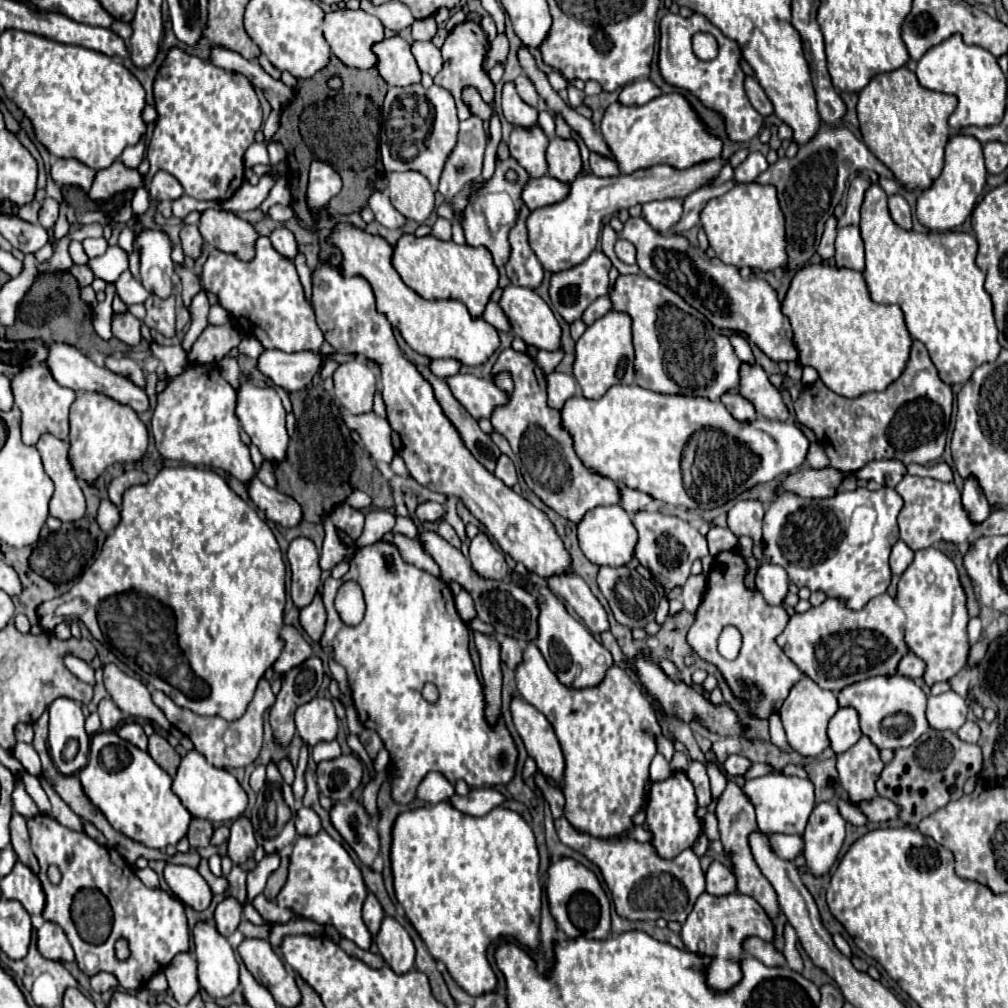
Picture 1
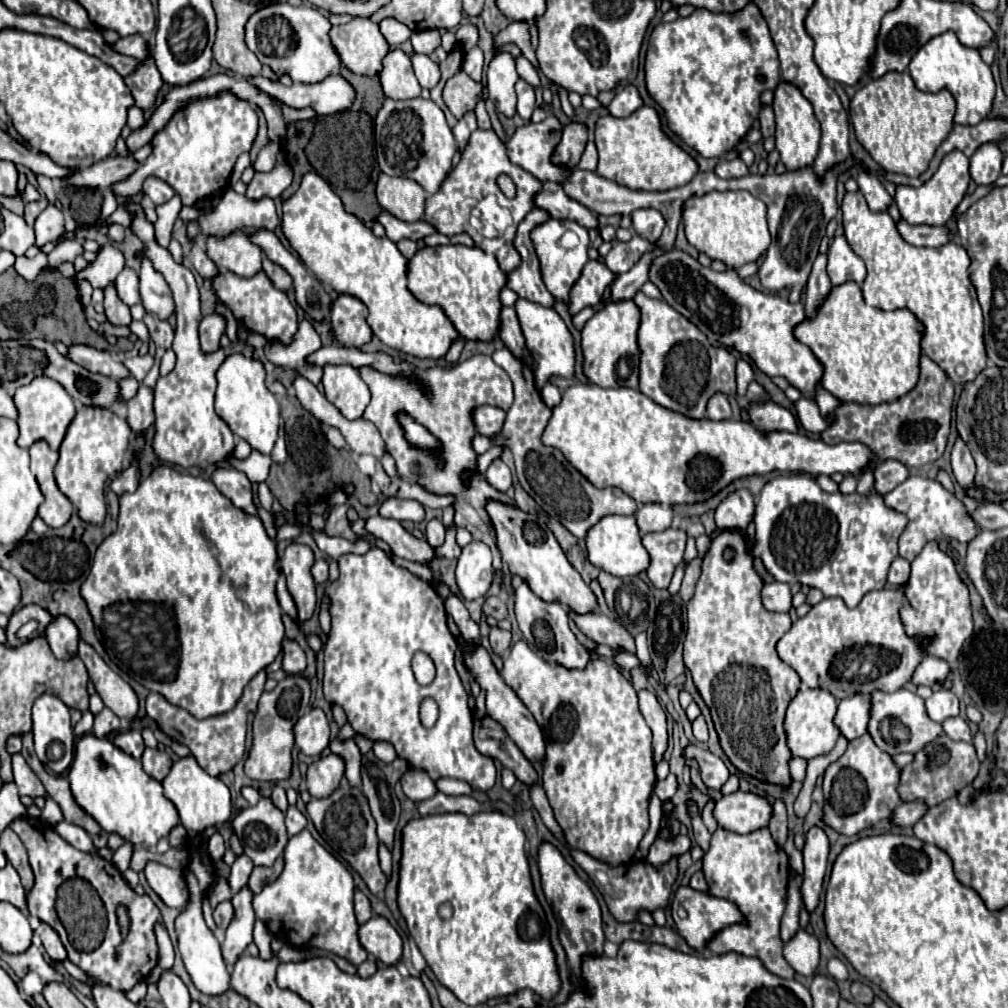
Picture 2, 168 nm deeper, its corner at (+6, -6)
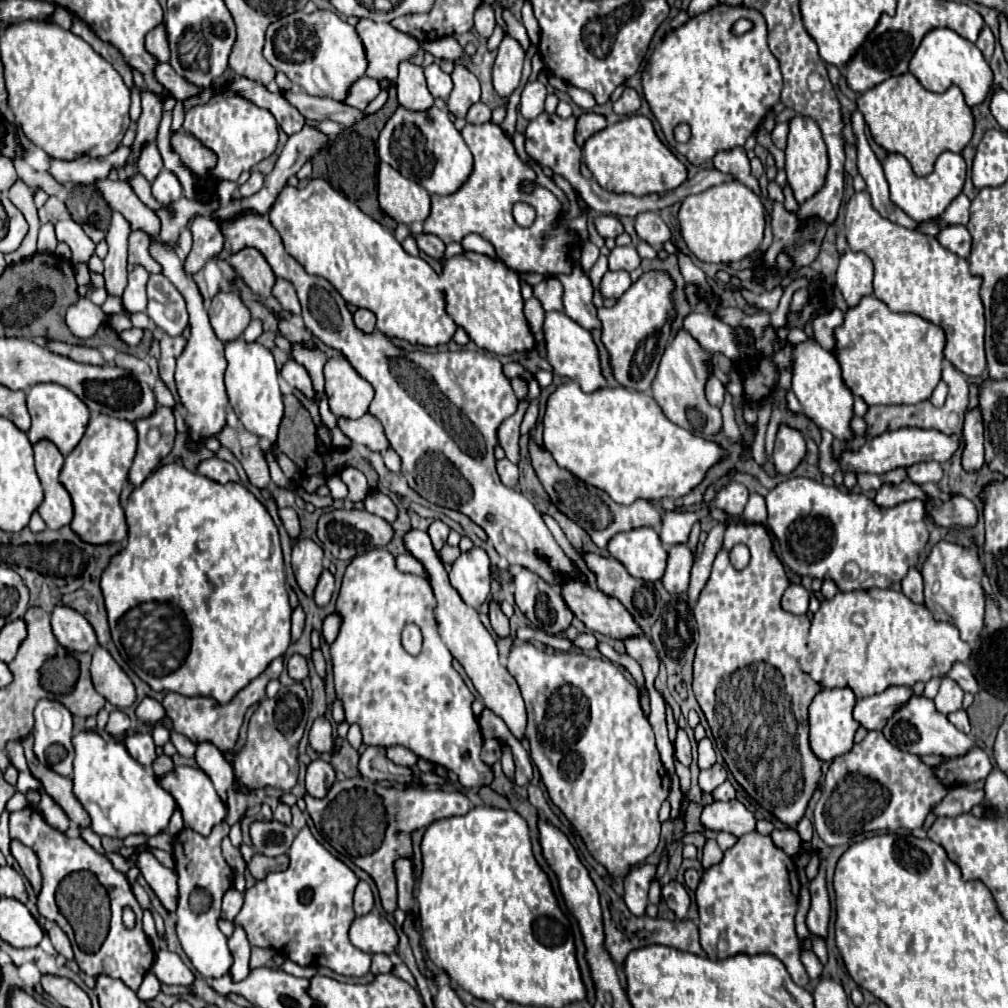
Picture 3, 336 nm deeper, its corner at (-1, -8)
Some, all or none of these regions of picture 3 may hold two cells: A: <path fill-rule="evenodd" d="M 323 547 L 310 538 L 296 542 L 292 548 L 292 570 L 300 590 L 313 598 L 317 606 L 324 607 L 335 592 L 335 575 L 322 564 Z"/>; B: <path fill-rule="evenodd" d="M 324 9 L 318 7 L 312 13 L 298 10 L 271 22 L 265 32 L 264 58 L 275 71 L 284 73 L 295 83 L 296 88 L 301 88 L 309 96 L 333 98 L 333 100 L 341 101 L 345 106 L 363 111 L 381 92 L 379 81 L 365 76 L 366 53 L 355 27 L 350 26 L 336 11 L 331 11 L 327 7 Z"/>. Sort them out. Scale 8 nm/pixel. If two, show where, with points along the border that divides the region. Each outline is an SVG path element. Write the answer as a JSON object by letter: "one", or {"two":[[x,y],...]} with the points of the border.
{"A":{"two":[[324,565],[315,585],[313,597]]},"B":{"two":[[364,75],[362,74],[358,77],[347,88],[345,96],[341,101]]}}

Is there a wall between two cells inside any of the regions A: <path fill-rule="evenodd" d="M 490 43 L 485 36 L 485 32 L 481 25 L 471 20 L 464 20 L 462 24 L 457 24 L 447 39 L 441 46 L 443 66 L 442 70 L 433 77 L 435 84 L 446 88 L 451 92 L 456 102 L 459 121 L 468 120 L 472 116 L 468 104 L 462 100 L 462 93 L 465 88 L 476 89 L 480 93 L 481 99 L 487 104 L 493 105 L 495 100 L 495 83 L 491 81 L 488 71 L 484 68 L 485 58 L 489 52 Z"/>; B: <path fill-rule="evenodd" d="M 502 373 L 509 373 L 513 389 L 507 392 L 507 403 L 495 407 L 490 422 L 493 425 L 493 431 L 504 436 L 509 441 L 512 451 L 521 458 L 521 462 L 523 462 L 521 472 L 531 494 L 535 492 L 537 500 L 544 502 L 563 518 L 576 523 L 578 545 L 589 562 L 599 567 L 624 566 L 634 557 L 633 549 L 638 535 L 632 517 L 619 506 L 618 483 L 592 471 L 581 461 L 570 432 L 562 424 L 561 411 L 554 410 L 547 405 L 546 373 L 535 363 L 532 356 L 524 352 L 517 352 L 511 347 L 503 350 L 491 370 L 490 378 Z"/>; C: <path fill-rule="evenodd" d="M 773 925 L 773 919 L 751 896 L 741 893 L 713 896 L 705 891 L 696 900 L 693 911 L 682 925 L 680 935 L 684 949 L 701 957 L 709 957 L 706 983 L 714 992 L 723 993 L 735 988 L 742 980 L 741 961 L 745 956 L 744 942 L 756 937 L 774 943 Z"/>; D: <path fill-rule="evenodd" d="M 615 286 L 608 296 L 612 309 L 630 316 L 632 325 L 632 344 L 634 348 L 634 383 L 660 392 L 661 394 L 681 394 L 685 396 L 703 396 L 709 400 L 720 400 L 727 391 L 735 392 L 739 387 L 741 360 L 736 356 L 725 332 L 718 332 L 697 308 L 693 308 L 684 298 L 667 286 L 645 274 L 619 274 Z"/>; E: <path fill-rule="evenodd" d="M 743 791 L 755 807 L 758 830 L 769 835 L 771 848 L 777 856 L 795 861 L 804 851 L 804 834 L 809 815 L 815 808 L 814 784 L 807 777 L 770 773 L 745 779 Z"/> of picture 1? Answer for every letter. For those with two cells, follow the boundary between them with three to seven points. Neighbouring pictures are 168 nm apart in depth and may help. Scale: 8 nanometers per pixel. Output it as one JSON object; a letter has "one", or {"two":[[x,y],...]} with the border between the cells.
{"A":"one","B":{"two":[[618,503],[593,507],[576,523]]},"C":"one","D":"one","E":{"two":[[769,835],[774,832],[801,835]]}}

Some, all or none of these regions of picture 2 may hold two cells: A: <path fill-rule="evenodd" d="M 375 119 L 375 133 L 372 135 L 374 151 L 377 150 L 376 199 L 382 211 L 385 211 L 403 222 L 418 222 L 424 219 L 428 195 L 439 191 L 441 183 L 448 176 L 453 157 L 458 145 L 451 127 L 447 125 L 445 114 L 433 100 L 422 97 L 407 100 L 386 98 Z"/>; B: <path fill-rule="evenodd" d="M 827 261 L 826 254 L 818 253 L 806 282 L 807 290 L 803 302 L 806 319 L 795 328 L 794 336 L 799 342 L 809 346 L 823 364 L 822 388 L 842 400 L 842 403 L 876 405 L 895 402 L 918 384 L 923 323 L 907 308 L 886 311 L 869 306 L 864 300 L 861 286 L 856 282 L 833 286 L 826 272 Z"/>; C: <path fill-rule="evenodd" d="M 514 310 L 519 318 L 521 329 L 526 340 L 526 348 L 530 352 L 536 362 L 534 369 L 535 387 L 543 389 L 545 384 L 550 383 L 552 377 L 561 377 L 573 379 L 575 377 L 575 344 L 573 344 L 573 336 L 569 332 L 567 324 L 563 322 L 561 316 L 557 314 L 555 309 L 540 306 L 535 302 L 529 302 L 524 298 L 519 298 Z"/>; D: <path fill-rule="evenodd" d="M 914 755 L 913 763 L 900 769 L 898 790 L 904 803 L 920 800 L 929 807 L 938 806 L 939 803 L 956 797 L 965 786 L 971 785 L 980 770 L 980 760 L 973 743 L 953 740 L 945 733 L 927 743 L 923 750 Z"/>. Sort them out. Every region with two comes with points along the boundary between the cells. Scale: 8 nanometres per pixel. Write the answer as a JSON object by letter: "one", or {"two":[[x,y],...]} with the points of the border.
{"A":{"two":[[379,172],[414,179],[427,195]]},"B":{"two":[[834,286],[826,295],[814,316],[806,318]]},"C":"one","D":"one"}

